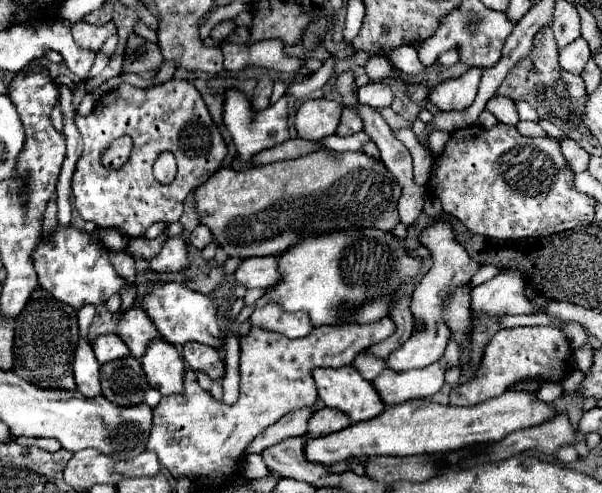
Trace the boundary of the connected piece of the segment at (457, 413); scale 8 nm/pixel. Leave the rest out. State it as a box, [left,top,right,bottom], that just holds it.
[306,389,554,463]

